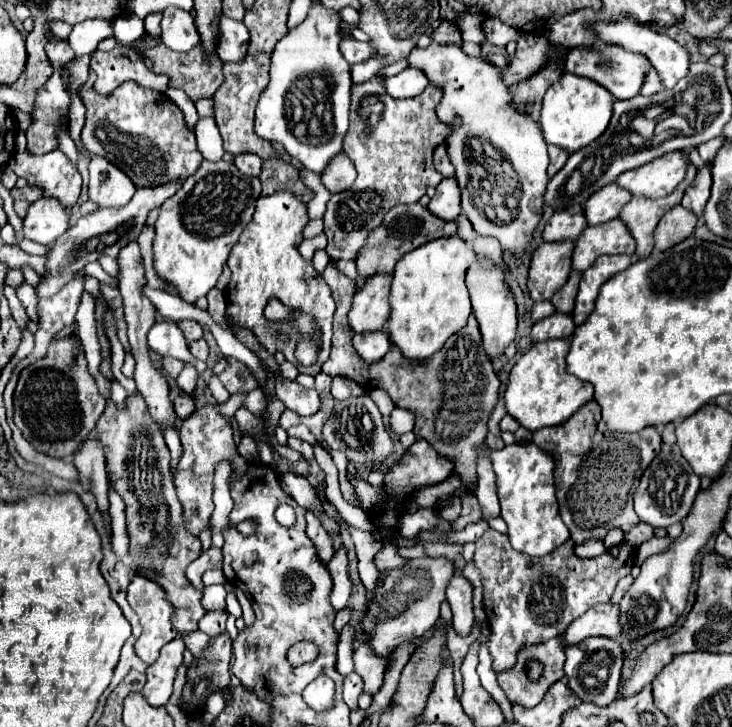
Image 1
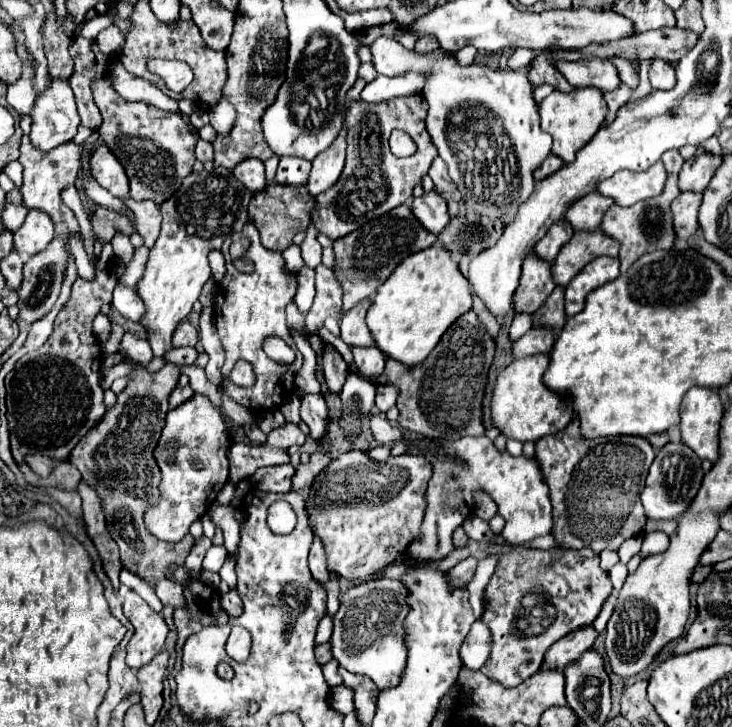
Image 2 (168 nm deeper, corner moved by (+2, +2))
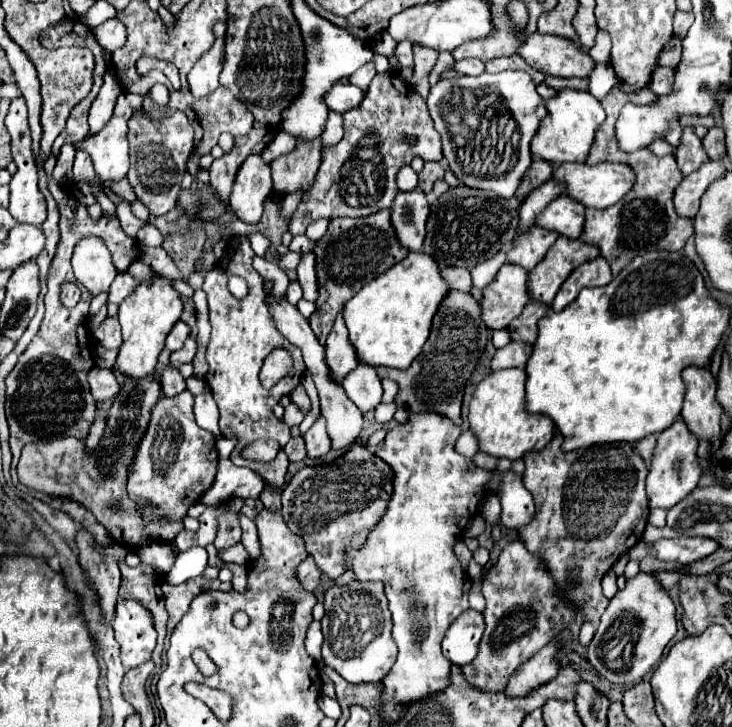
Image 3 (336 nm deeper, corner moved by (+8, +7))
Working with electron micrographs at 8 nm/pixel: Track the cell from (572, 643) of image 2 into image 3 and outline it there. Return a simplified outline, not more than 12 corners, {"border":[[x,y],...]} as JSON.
{"border":[[552,641],[516,669],[506,693],[518,697],[548,683],[558,669]]}

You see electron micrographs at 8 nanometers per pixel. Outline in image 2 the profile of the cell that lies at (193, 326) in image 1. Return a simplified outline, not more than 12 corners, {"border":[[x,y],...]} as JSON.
{"border":[[184,320],[174,332],[172,346],[196,346],[198,330]]}

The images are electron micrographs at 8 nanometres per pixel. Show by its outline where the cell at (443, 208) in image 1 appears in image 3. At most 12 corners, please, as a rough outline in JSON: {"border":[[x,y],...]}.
{"border":[[424,191],[400,193],[392,225],[402,245],[420,251],[430,203]]}

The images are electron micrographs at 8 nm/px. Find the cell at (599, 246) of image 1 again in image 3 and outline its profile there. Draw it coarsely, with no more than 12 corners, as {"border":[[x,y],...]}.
{"border":[[558,237],[530,273],[530,295],[552,305],[566,277],[600,249]]}

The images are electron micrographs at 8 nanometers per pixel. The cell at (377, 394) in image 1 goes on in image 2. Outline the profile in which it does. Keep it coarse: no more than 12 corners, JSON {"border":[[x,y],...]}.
{"border":[[378,384],[374,404],[380,412],[398,400],[398,388]]}

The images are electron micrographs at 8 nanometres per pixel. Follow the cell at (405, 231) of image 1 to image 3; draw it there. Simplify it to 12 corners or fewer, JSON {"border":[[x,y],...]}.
{"border":[[390,209],[330,221],[316,247],[322,345],[362,285],[408,255]]}

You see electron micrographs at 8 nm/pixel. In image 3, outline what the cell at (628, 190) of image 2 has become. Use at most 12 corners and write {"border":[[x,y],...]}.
{"border":[[564,163],[554,177],[586,207],[614,205],[636,185],[632,165]]}

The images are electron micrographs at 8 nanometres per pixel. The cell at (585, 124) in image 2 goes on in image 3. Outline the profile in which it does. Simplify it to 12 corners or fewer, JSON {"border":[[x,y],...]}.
{"border":[[560,89],[532,153],[584,161],[606,113],[588,91]]}

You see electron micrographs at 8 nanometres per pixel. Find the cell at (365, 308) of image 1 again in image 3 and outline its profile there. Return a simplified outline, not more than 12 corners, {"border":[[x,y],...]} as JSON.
{"border":[[342,313],[326,341],[326,363],[336,381],[358,363]]}

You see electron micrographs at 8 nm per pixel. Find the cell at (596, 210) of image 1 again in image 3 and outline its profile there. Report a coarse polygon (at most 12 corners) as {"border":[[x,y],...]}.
{"border":[[560,195],[536,223],[570,239],[584,231],[586,207]]}

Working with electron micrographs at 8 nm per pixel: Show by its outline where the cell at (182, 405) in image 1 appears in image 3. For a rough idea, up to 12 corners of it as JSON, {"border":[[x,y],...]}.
{"border":[[164,348],[155,368],[166,397],[186,389],[179,370],[169,367],[170,351]]}

